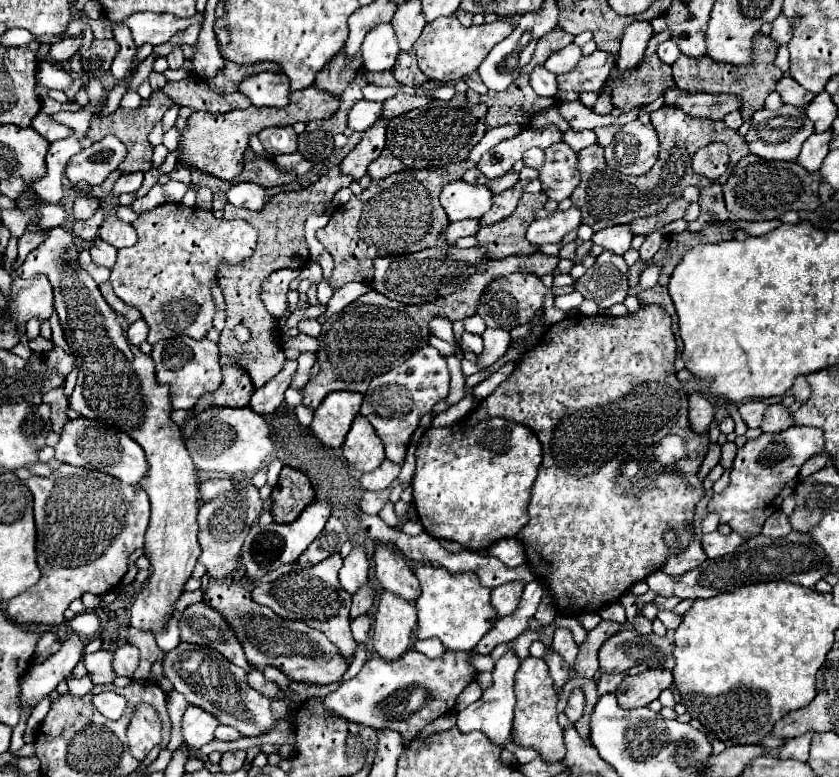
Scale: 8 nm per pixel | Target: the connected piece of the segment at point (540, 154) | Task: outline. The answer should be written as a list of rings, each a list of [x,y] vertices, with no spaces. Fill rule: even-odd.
[[[532,147],[532,149],[524,151],[524,155],[522,155],[522,161],[524,161],[524,165],[528,165],[528,167],[540,169],[540,165],[542,165],[542,161],[544,161],[544,151],[542,151],[542,149],[536,149],[536,147]]]

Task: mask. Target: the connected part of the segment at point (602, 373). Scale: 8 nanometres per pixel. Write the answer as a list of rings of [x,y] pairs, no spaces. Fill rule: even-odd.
[[[646,305],[640,307],[634,313],[626,313],[622,317],[608,317],[608,315],[594,315],[594,317],[586,317],[586,315],[576,315],[576,317],[566,317],[560,323],[550,325],[538,345],[528,351],[518,363],[516,369],[512,373],[512,377],[504,383],[500,383],[492,395],[488,395],[484,401],[478,403],[478,407],[474,409],[474,413],[470,413],[466,417],[468,425],[476,425],[482,419],[488,417],[504,417],[516,423],[522,423],[526,427],[530,427],[542,447],[544,447],[544,459],[540,463],[538,469],[538,479],[534,481],[532,487],[532,501],[528,507],[530,513],[530,521],[528,525],[518,533],[518,539],[524,543],[526,547],[526,563],[530,565],[530,569],[534,571],[534,575],[538,577],[538,581],[542,585],[546,585],[554,597],[554,605],[562,615],[574,615],[576,619],[584,613],[594,613],[600,611],[604,605],[610,605],[612,601],[618,601],[628,589],[630,585],[646,579],[646,575],[658,571],[666,557],[672,553],[682,553],[688,547],[688,533],[686,533],[686,521],[694,519],[694,507],[696,503],[704,497],[704,487],[702,481],[698,479],[698,469],[706,457],[710,439],[708,433],[694,433],[688,421],[688,395],[682,387],[682,383],[676,379],[676,371],[674,371],[674,357],[676,357],[676,339],[672,333],[672,321],[670,315],[658,307],[658,305]],[[666,435],[680,435],[686,443],[686,455],[672,463],[672,465],[664,465],[656,459],[654,449],[660,445],[662,437]],[[666,531],[674,531],[676,533],[676,545],[668,547],[664,541],[664,533]]]

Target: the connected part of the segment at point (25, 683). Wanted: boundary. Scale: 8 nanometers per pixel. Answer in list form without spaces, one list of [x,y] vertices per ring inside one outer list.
[[[68,633],[68,637],[62,641],[62,647],[58,653],[54,653],[44,663],[34,663],[28,673],[22,677],[22,695],[20,705],[36,705],[40,703],[48,693],[52,693],[60,681],[64,681],[78,661],[84,657],[84,639],[78,633]]]

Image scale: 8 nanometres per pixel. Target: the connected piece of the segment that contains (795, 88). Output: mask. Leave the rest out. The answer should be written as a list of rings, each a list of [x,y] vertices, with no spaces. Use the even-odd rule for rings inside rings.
[[[782,77],[776,85],[776,91],[780,93],[784,103],[798,105],[798,107],[806,107],[814,99],[814,93],[808,93],[806,89],[800,89],[800,85],[792,77]]]

